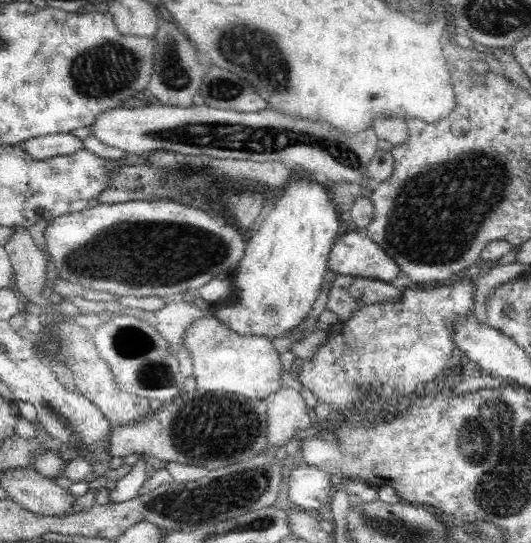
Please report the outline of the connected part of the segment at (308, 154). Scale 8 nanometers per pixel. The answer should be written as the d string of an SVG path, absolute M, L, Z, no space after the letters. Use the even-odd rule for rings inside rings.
M159 104L133 109L115 107L104 110L104 113L100 114L88 127L90 136L112 146L112 148L123 150L127 156L132 158L141 158L151 150L168 150L172 153L186 155L212 155L214 158L244 159L256 162L274 161L285 163L286 167L290 169L305 169L325 181L331 179L337 183L362 182L368 176L368 164L376 154L379 140L373 128L352 135L352 133L334 131L332 125L328 125L328 123L290 119L272 109L243 113L212 108L206 104L192 104L186 108Z

